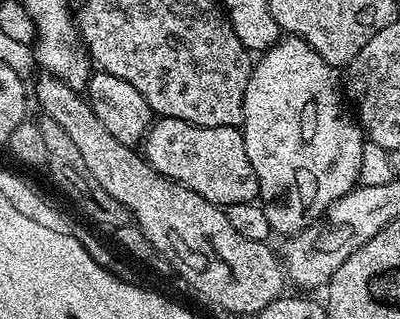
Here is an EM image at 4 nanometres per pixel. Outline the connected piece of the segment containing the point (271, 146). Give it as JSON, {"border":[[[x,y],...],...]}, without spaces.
{"border":[[[282,37],[274,46],[269,47],[267,51],[261,52],[257,56],[256,62],[250,68],[250,80],[244,89],[244,99],[242,101],[242,125],[241,132],[244,137],[244,149],[248,149],[248,161],[252,161],[252,169],[258,178],[258,193],[261,202],[266,209],[268,225],[271,232],[282,234],[282,237],[289,237],[296,231],[301,231],[307,226],[308,219],[305,219],[306,211],[313,209],[317,203],[326,203],[336,201],[344,197],[350,191],[353,191],[358,183],[358,174],[360,173],[360,157],[362,156],[362,145],[364,142],[364,132],[361,126],[356,122],[355,116],[346,112],[346,107],[342,104],[342,95],[338,92],[338,74],[335,68],[330,66],[312,45],[308,45],[303,39],[297,37]]]}

